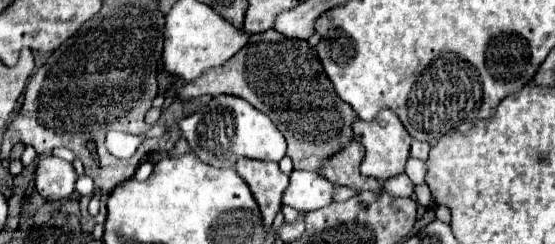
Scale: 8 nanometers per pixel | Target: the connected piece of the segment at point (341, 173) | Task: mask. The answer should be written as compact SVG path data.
M350 140L340 152L334 152L326 160L322 160L320 170L328 180L334 180L340 186L352 186L358 192L362 190L380 192L382 186L378 180L360 174L358 166L362 162L362 156L364 156L364 146L358 140Z

